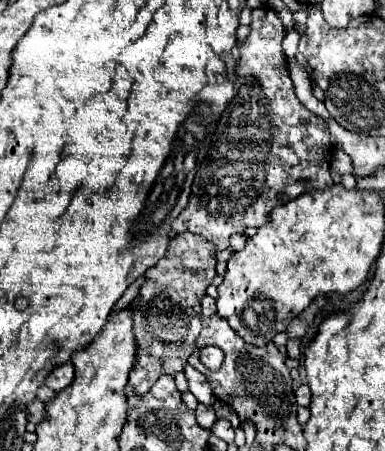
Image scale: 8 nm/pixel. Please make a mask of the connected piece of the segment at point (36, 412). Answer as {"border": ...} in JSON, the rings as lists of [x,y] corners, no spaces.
{"border":[[[35,398],[35,400],[29,404],[27,416],[29,416],[29,420],[35,422],[35,424],[41,420],[41,416],[45,416],[45,408],[43,408],[43,402],[41,402],[39,398]]]}

